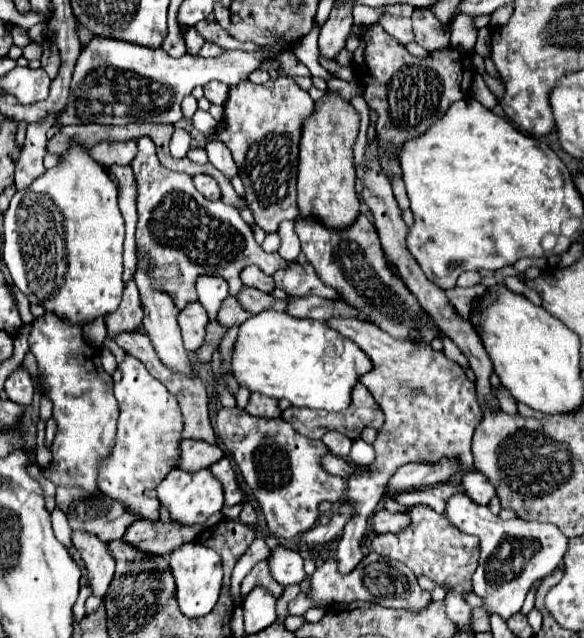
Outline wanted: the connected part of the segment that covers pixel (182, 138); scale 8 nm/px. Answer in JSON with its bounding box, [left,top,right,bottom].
[170,128,190,158]

